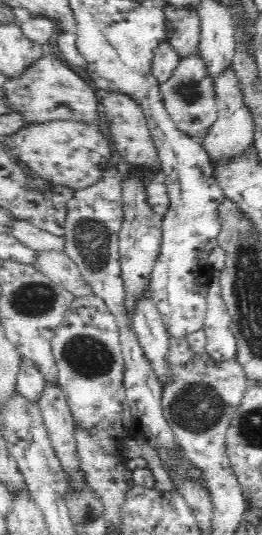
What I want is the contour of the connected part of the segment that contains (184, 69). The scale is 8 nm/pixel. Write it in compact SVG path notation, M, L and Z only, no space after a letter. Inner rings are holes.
M199 50L180 57L173 74L159 84L159 93L163 97L167 113L177 123L176 127L179 130L187 133L190 137L206 137L212 124L217 120L218 107L214 78L207 72L205 61L201 58Z

